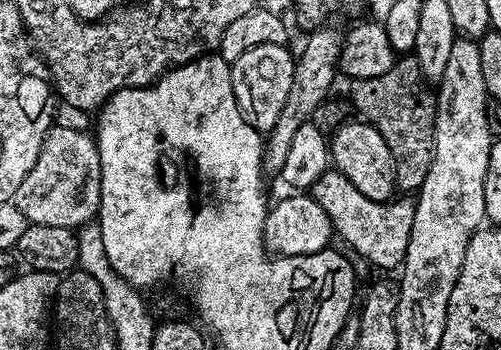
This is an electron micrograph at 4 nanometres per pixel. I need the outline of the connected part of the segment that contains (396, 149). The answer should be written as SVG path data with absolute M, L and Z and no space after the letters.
M407 56L404 58L407 58L404 62L403 59L396 61L395 66L389 68L389 72L385 72L385 76L354 79L352 86L355 87L352 88L351 94L349 93L349 98L357 111L358 117L375 126L377 132L381 132L385 144L389 144L389 152L393 156L393 164L395 165L396 187L403 192L415 192L418 191L419 185L425 180L425 176L429 176L429 168L433 160L436 99L432 95L430 98L423 91L425 82L419 73L419 65L415 63L414 57Z

